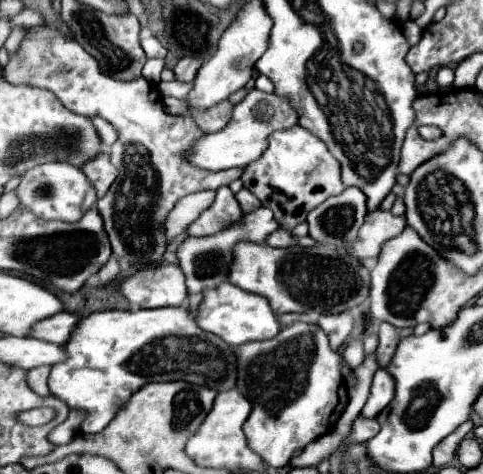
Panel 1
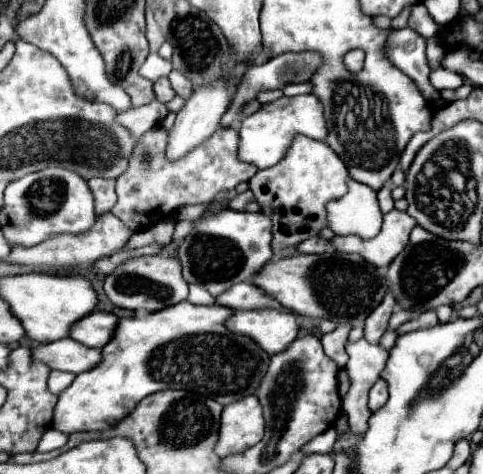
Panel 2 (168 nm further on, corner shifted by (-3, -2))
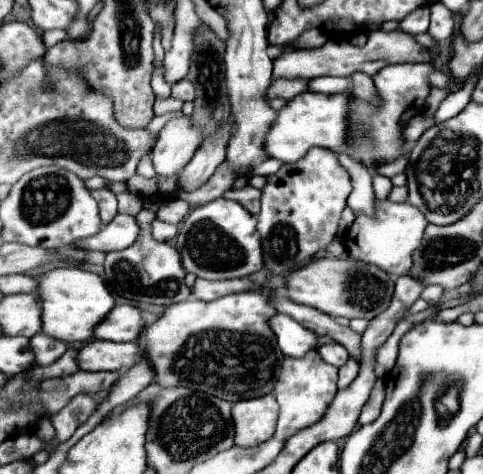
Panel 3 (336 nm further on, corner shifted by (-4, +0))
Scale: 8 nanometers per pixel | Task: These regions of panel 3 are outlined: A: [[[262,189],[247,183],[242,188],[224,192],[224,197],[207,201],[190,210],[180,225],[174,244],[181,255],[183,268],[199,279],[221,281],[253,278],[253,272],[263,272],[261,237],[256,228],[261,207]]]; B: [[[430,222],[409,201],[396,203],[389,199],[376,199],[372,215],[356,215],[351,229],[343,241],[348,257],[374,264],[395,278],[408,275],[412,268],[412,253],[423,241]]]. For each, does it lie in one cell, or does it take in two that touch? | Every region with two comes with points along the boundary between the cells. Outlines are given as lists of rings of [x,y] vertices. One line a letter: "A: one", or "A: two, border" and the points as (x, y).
A: two, border (224, 198), (238, 201), (255, 217)
B: one

